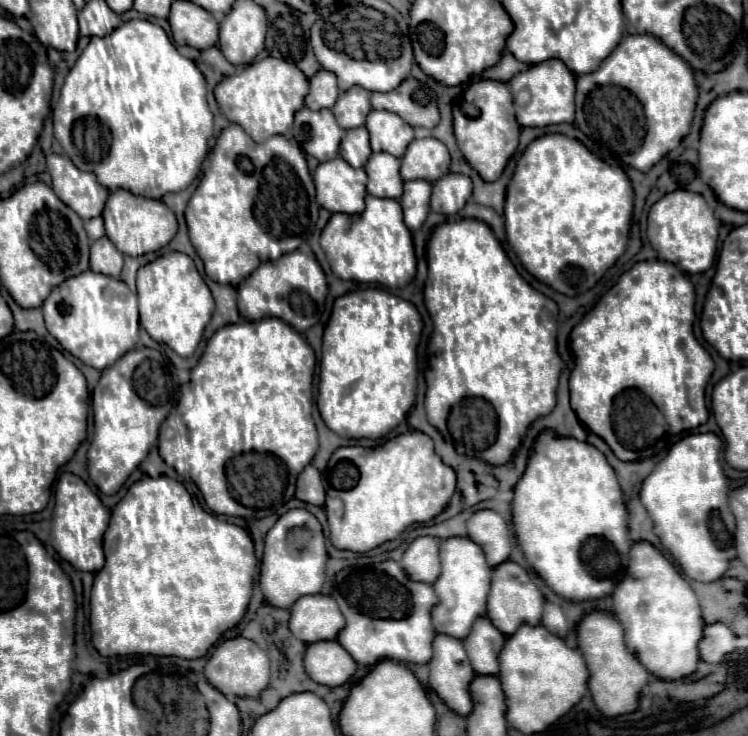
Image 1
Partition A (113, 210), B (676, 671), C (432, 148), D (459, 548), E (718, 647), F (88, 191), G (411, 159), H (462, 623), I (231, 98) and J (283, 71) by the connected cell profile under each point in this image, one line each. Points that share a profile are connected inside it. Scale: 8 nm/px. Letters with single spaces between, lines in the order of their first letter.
A
B
C G
D H
E
F
I J

